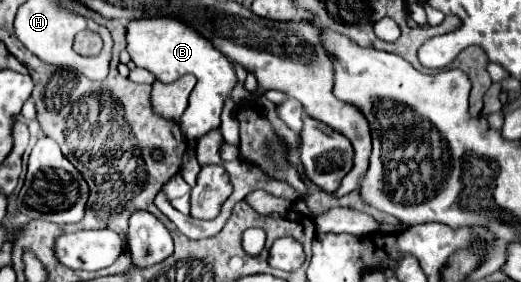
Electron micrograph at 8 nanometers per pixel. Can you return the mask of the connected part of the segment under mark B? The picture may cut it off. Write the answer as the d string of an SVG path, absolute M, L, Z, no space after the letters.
M149 17L129 21L127 51L137 67L149 69L161 83L173 83L185 73L197 77L197 85L191 91L189 105L179 121L181 131L187 139L199 139L201 135L219 127L223 101L233 99L231 93L237 85L237 75L231 61L227 61L227 57L223 57L223 53L219 53L207 39L199 37L195 29L191 29L185 21L179 21L179 17Z

